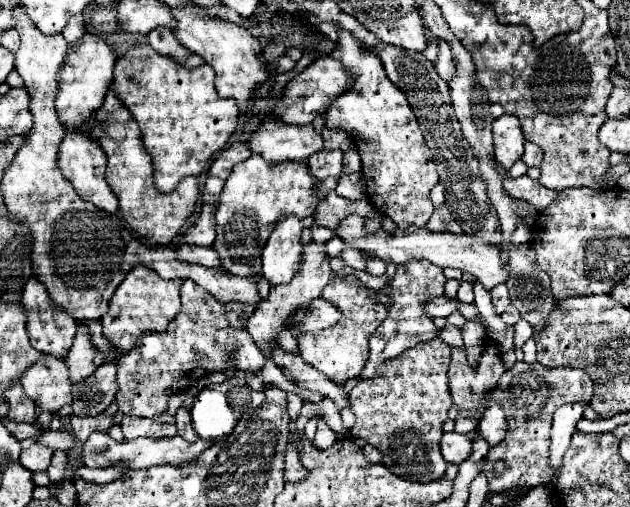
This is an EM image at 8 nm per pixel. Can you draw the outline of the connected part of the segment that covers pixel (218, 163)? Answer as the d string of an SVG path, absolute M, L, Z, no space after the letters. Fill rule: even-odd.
M233 143L229 145L227 149L223 149L219 153L219 157L213 161L211 169L209 169L209 175L213 177L219 177L219 179L227 179L229 173L233 171L233 167L245 159L251 157L251 151L247 149L245 143Z

